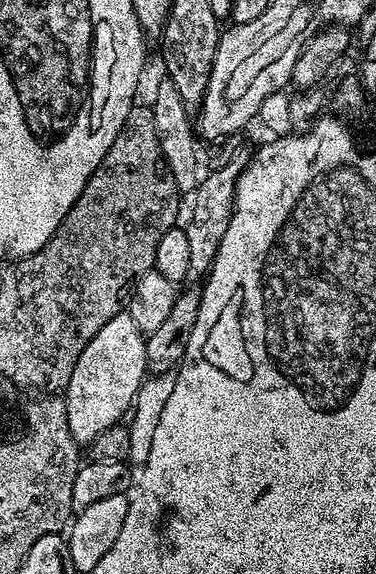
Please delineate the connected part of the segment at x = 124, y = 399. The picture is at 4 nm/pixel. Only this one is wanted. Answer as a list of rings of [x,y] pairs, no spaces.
[[[122,312],[107,320],[87,348],[83,348],[65,393],[67,424],[78,444],[91,443],[99,432],[118,425],[124,419],[121,417],[124,414],[126,417],[127,411],[134,405],[137,391],[147,378],[145,340],[146,335],[136,326],[132,316]]]

